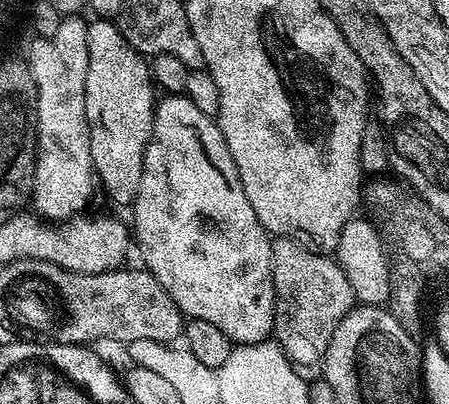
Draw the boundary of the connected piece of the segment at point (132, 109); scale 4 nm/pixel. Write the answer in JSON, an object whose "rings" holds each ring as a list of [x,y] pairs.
{"rings":[[[95,18],[87,26],[89,70],[85,74],[85,118],[89,126],[89,150],[98,187],[115,204],[134,205],[137,190],[141,190],[141,170],[145,166],[145,150],[153,130],[157,103],[156,85],[151,79],[151,69],[143,53],[129,46],[127,39],[113,22]]]}

